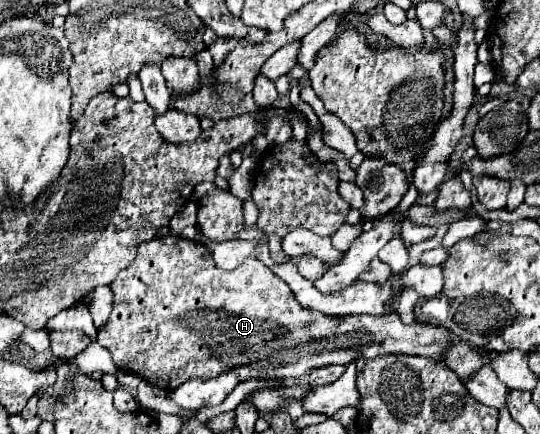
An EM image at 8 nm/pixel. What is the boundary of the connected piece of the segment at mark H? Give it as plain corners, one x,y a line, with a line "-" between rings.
167,235
167,237
157,237
151,241
145,241
139,245
137,249
137,257
135,261
129,265
129,269
123,269
117,279
109,285
115,301
113,301
113,311
107,319
107,323
99,329
99,345
105,347
115,365
121,371
127,373
135,373
137,377
141,377
143,381
147,381
153,387
161,387
161,389
175,389
177,385
189,381
189,379
213,379
219,377
221,373
233,373
237,377
241,377
241,381
249,381
249,379
295,379
301,377
303,373
311,371
313,367
321,367
327,363
339,363
339,365
347,365
349,361
355,363
365,363
367,359
375,359
387,353
407,353
407,355
423,355
423,357
431,357
435,361
441,359
443,351
449,347
449,343
445,341
445,337
449,335
447,329
441,327
433,327
433,325
405,325
399,317
399,313
387,313
387,315
361,315
361,317
343,317
341,321
329,321
329,317
321,317
321,313
309,313
309,309
301,309
301,305
297,305
297,299
293,297
291,289
285,285
285,281
281,281
269,267
265,267
263,263
259,263
253,257
247,257
237,269
227,271
215,265
213,255
209,253
209,249
201,243
201,241
189,241
181,235

